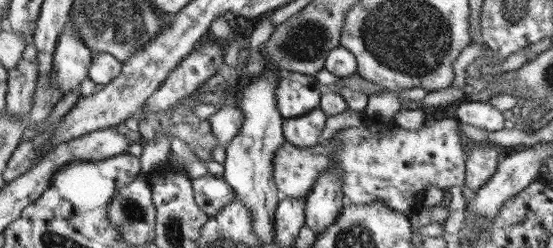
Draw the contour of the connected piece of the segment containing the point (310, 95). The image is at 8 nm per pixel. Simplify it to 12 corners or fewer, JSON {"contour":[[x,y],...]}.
{"contour":[[290,72],[274,89],[277,111],[293,118],[318,107],[314,76]]}

